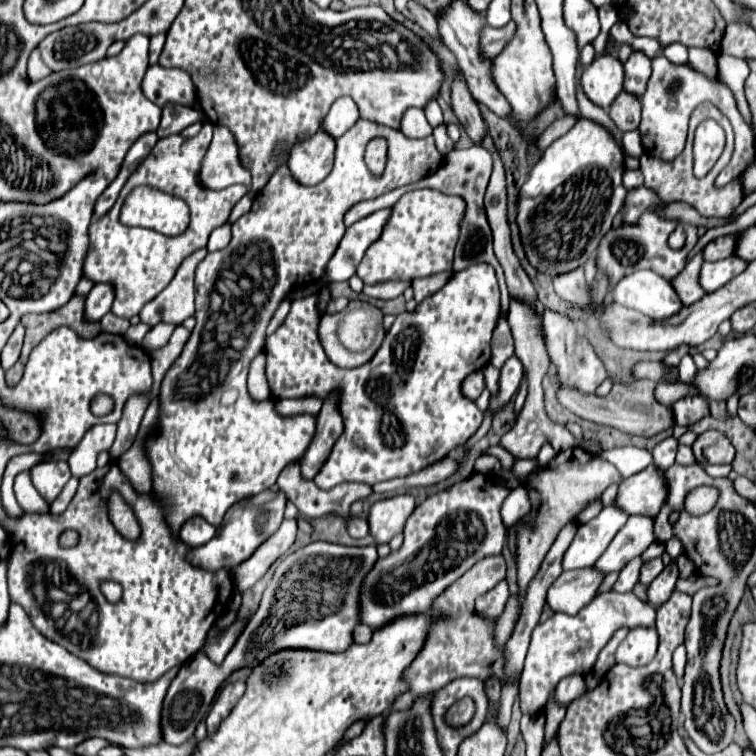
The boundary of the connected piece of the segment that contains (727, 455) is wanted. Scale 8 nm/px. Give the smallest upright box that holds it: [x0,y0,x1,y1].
[692,430,734,466]

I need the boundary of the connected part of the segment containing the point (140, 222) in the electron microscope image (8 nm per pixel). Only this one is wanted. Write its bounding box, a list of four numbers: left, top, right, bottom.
[120,186,190,236]

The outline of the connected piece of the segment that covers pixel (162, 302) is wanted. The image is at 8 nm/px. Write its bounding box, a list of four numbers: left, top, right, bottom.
[140,254,200,326]

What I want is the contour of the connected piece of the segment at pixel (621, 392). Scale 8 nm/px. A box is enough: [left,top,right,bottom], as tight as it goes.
[558,380,674,436]

